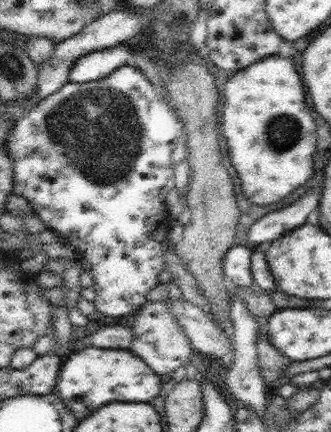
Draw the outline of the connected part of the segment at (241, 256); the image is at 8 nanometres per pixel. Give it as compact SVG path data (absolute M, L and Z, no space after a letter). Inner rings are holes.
M233 245L223 261L224 275L229 284L250 287L253 283L251 272L251 255L254 252L249 246Z

